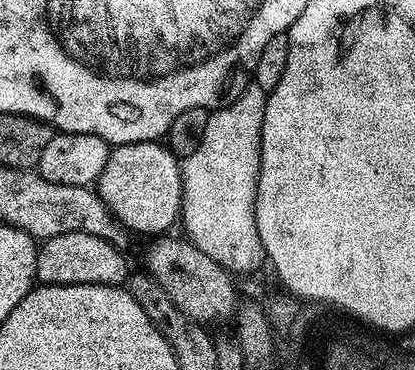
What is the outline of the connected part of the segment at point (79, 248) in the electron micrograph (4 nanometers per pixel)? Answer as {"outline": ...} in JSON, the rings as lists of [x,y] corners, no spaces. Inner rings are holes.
{"outline":[[[59,234],[44,240],[37,250],[36,280],[43,285],[101,283],[122,286],[129,277],[127,263],[117,247],[93,234]]]}

